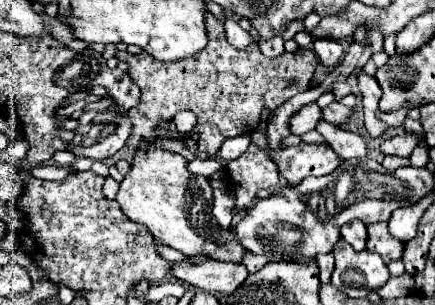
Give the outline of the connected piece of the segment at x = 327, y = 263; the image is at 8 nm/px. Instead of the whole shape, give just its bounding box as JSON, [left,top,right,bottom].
[315,253,333,283]

